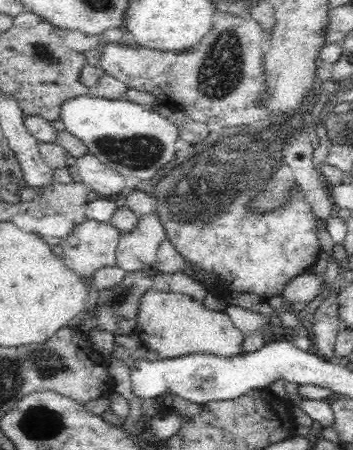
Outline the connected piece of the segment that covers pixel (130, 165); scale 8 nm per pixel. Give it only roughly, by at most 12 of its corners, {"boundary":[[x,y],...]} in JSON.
{"boundary":[[126,99],[64,101],[88,154],[150,180],[173,159],[177,126]]}

